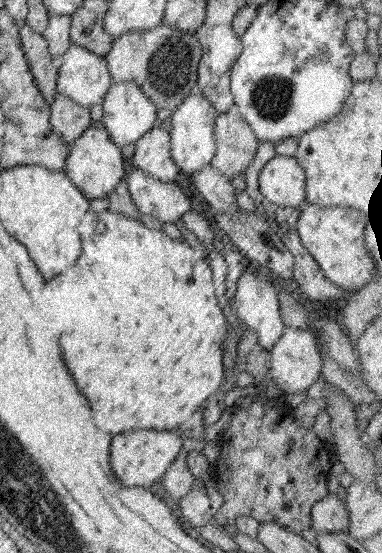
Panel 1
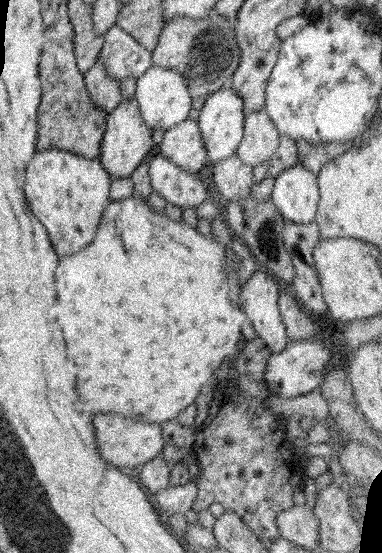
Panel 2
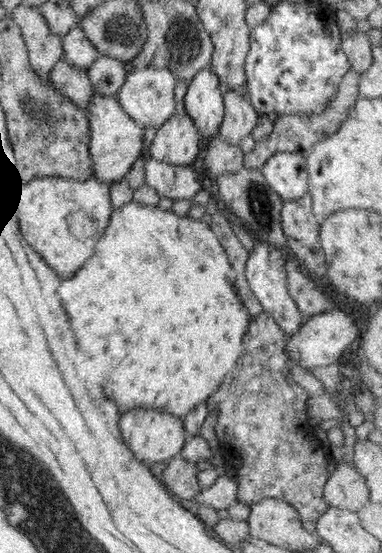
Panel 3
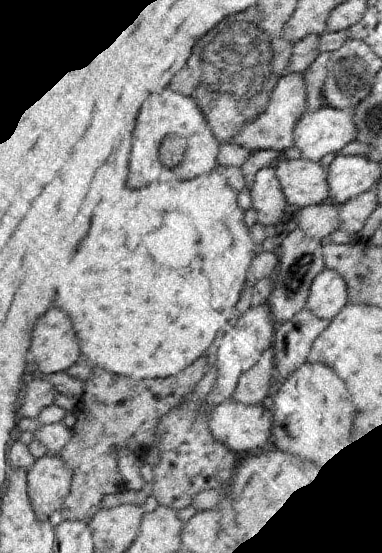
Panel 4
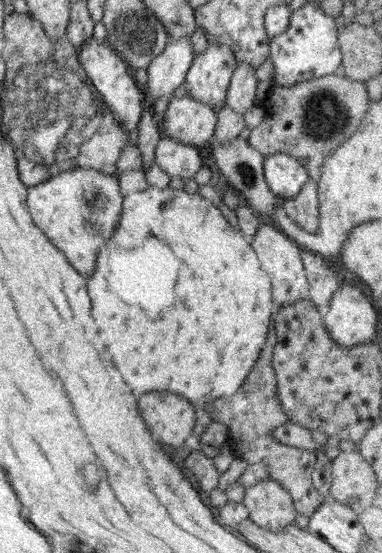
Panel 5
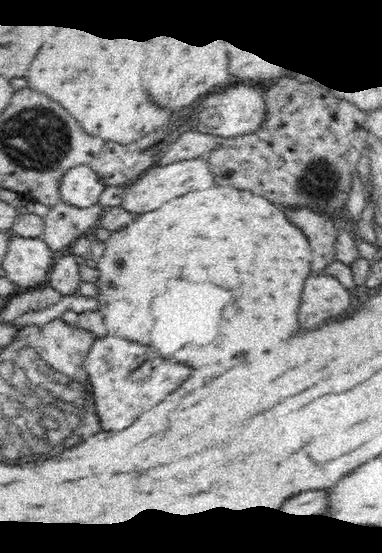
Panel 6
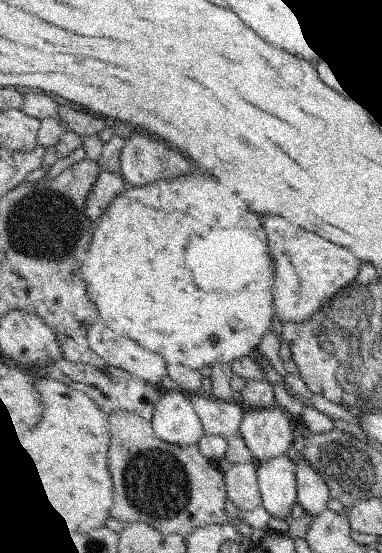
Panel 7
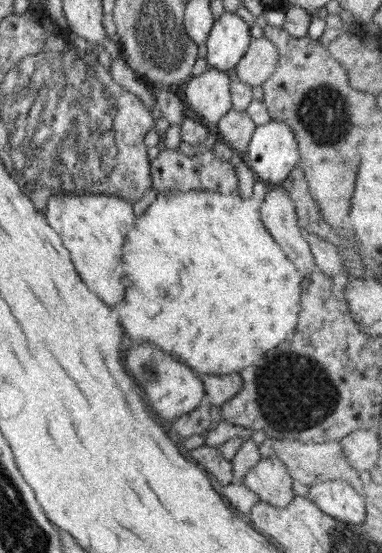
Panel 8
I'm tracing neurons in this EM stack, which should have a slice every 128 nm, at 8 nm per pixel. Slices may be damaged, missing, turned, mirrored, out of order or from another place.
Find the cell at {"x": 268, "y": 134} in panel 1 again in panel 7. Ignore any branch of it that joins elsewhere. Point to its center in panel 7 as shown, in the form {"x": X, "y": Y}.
{"x": 202, "y": 545}

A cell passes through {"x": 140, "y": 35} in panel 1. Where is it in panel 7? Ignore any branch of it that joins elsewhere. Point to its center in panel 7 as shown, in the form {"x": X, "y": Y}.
{"x": 369, "y": 516}

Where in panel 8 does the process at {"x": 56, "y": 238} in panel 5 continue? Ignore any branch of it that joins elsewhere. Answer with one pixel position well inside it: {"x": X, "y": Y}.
{"x": 94, "y": 227}

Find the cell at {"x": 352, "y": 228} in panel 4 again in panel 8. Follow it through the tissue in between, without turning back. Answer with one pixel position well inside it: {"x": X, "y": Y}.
{"x": 254, "y": 70}

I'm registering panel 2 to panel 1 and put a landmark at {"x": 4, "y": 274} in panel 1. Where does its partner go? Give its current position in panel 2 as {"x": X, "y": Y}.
{"x": 11, "y": 248}

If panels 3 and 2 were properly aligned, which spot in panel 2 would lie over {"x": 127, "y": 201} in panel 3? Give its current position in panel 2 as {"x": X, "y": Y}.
{"x": 136, "y": 187}

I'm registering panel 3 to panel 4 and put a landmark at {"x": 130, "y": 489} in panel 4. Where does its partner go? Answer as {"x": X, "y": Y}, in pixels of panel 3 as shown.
{"x": 326, "y": 447}

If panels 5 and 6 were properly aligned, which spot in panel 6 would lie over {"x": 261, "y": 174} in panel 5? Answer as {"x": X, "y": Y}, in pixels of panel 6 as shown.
{"x": 86, "y": 204}

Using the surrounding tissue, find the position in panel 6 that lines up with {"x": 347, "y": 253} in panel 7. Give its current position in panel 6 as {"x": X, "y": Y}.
{"x": 125, "y": 417}

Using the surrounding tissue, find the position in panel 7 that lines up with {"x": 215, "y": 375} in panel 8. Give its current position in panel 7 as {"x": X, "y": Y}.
{"x": 121, "y": 203}

